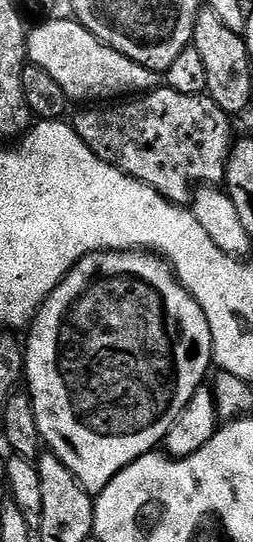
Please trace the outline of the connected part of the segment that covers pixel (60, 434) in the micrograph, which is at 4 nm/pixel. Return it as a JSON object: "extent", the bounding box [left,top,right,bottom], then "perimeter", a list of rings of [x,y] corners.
{"extent":[24,250,213,494],"perimeter":[[[144,250],[132,252],[93,252],[85,256],[61,279],[59,286],[49,295],[41,309],[38,310],[29,332],[29,344],[24,345],[25,375],[24,383],[29,383],[27,395],[35,412],[35,422],[39,426],[44,447],[54,452],[59,462],[73,475],[76,480],[88,490],[90,494],[102,492],[115,478],[115,474],[122,472],[131,462],[140,456],[154,451],[164,441],[167,430],[171,430],[171,422],[179,418],[183,406],[191,402],[197,389],[206,383],[205,375],[213,364],[213,339],[211,326],[207,326],[207,318],[195,302],[195,298],[177,281],[173,269],[160,256]]]}

